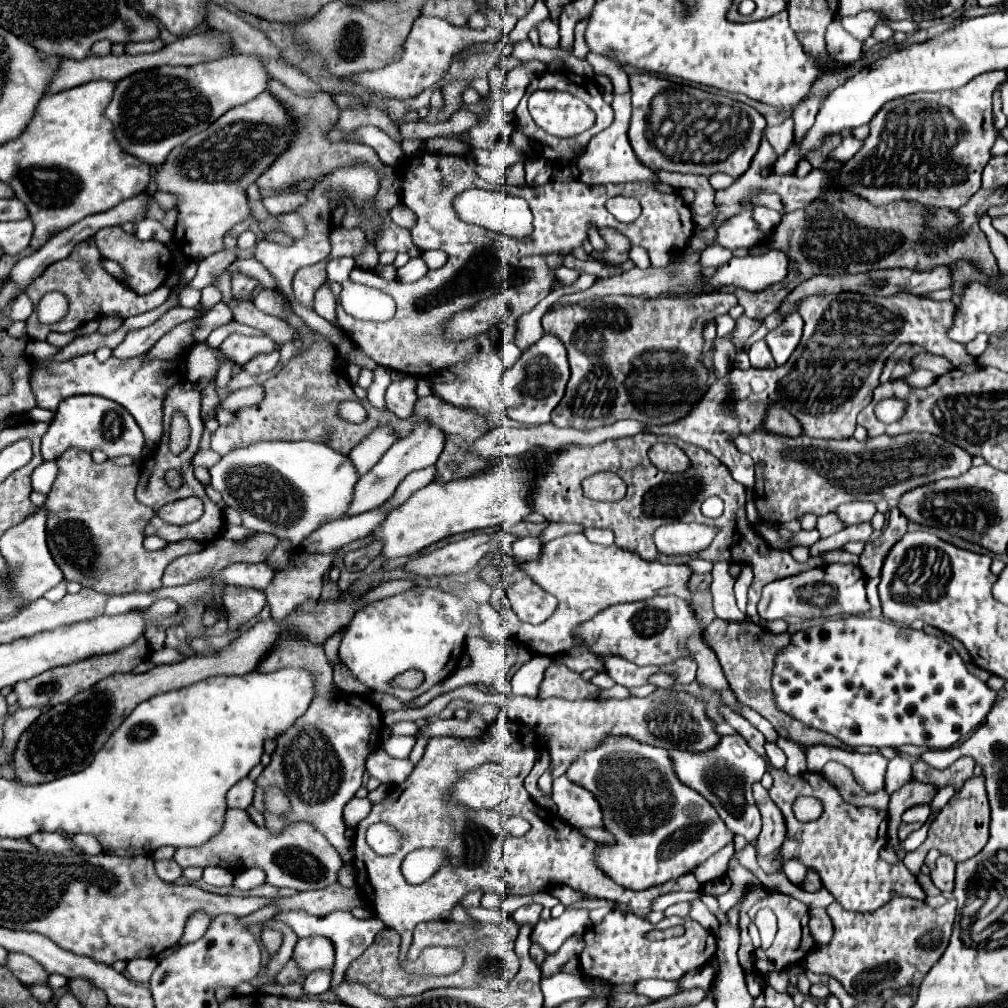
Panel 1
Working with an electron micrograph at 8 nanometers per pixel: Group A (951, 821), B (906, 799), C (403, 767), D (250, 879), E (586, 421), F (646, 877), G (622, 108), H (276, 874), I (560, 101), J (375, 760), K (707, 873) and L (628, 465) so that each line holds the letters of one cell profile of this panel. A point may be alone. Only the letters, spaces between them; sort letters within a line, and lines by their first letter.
A
B
C J
D
E
F
G
H
I
K
L

